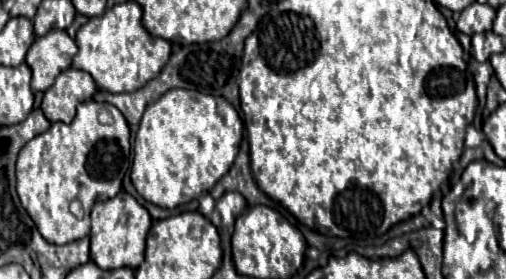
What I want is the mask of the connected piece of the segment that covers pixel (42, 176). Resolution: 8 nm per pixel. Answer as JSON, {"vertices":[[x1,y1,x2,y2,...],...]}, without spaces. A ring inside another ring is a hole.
{"vertices":[[94,100,77,106,72,124,56,122,48,132,32,138,20,152,16,162,16,190,22,206,34,220,38,232,50,244,68,244,90,234,90,210,98,200,114,198,122,188,122,178,130,168,130,128,124,116,114,106,108,106,114,114,112,126,98,122,98,110,108,104],[80,200,84,206,84,220,78,220,70,212,70,202]]}

